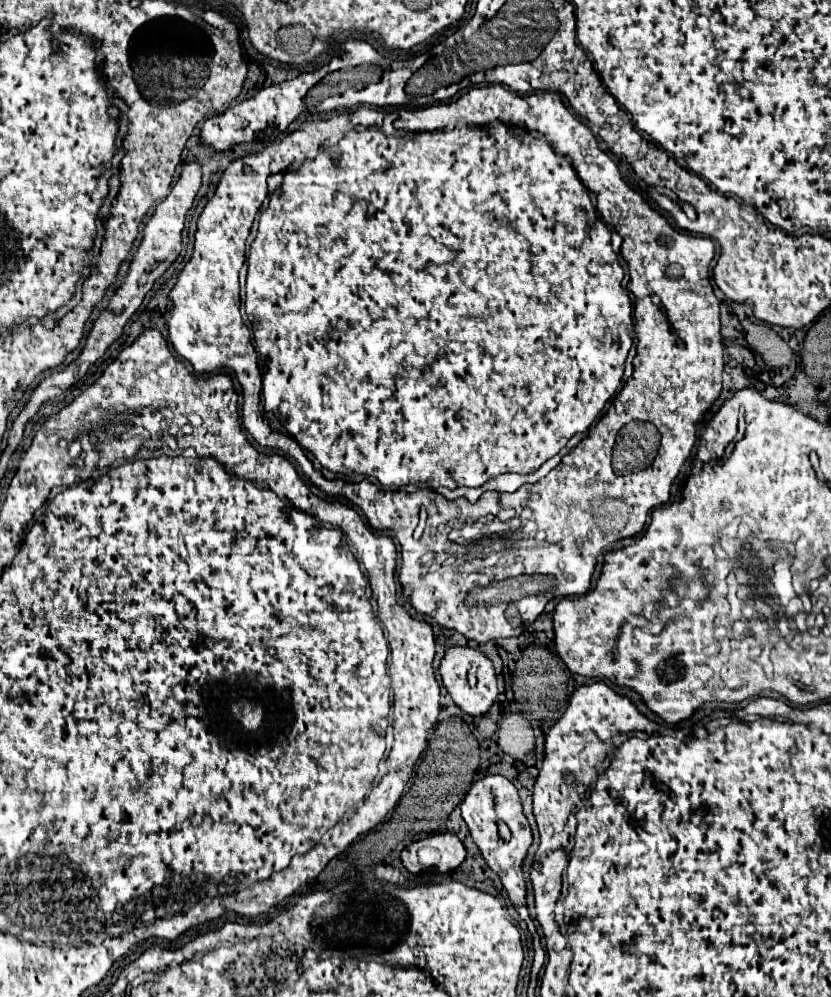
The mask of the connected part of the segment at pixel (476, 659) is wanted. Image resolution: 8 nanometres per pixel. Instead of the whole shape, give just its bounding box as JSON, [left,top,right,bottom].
[440,647,498,717]

